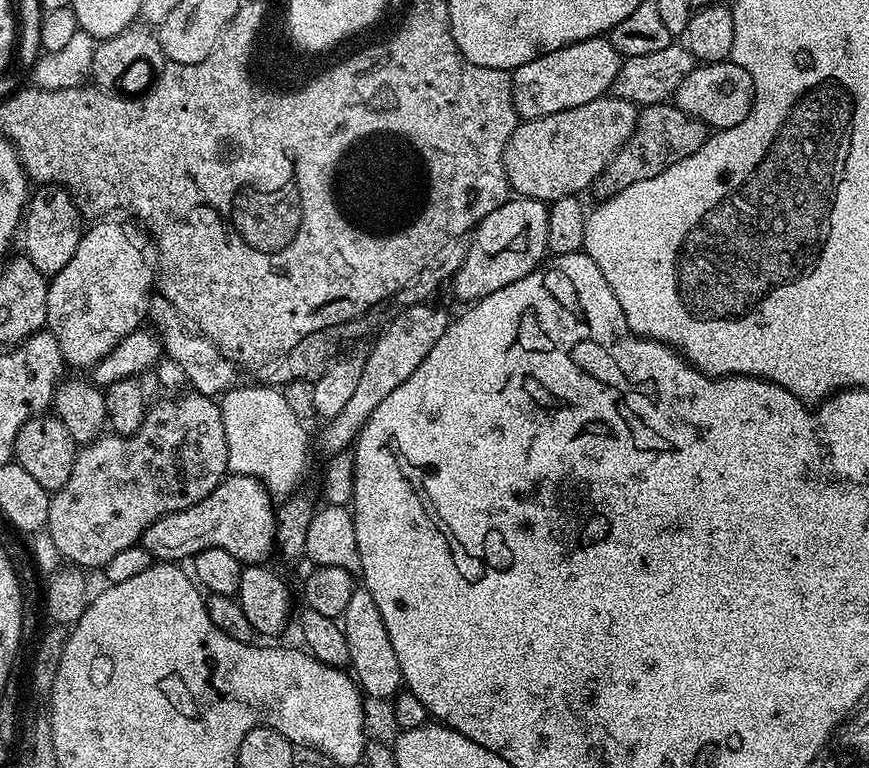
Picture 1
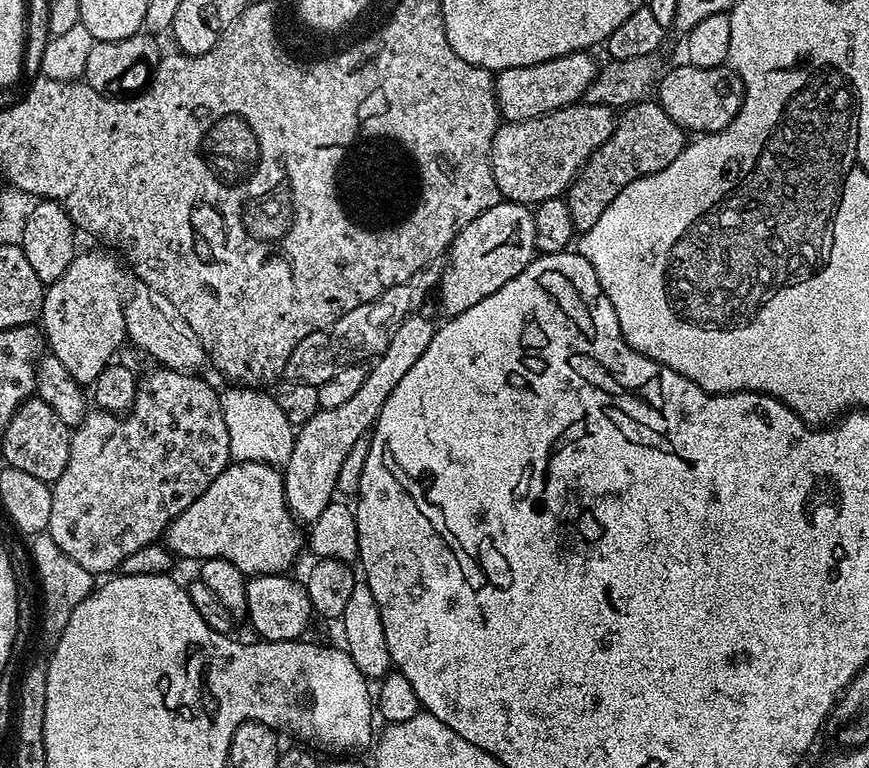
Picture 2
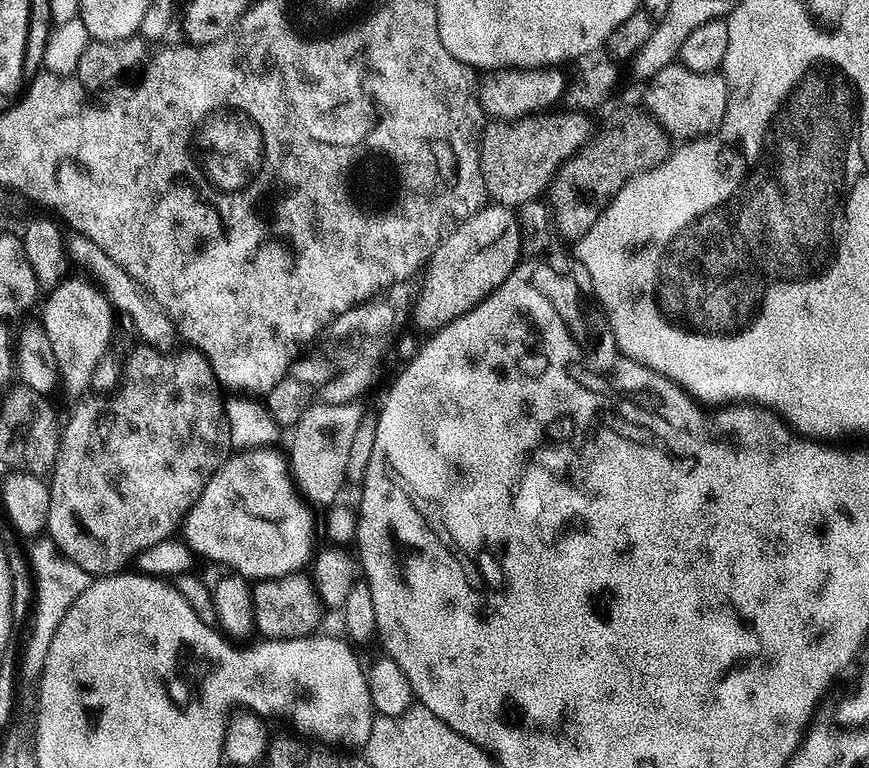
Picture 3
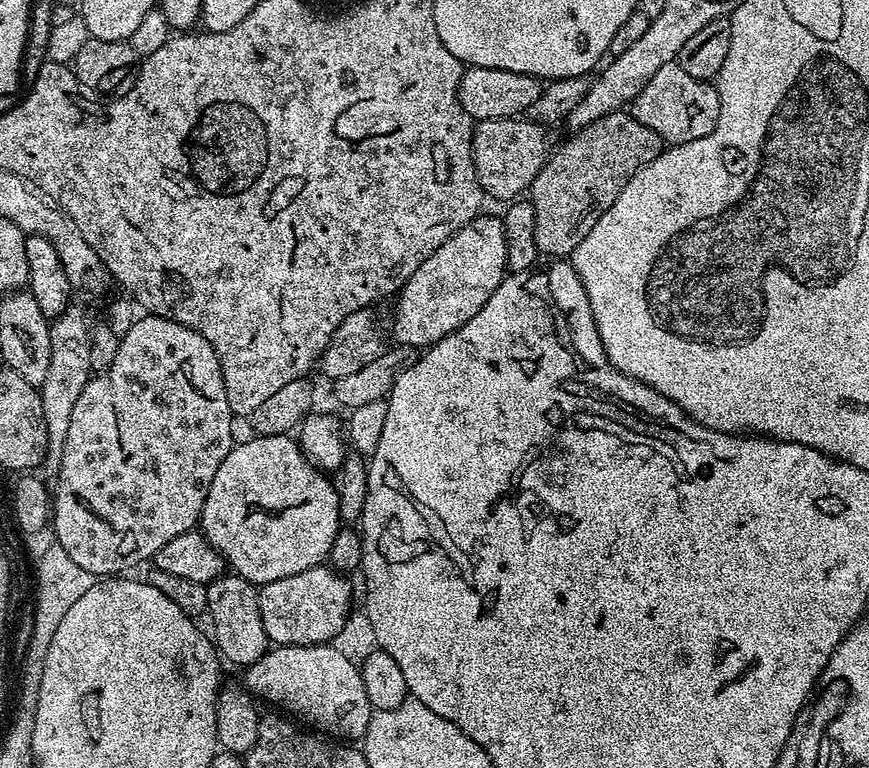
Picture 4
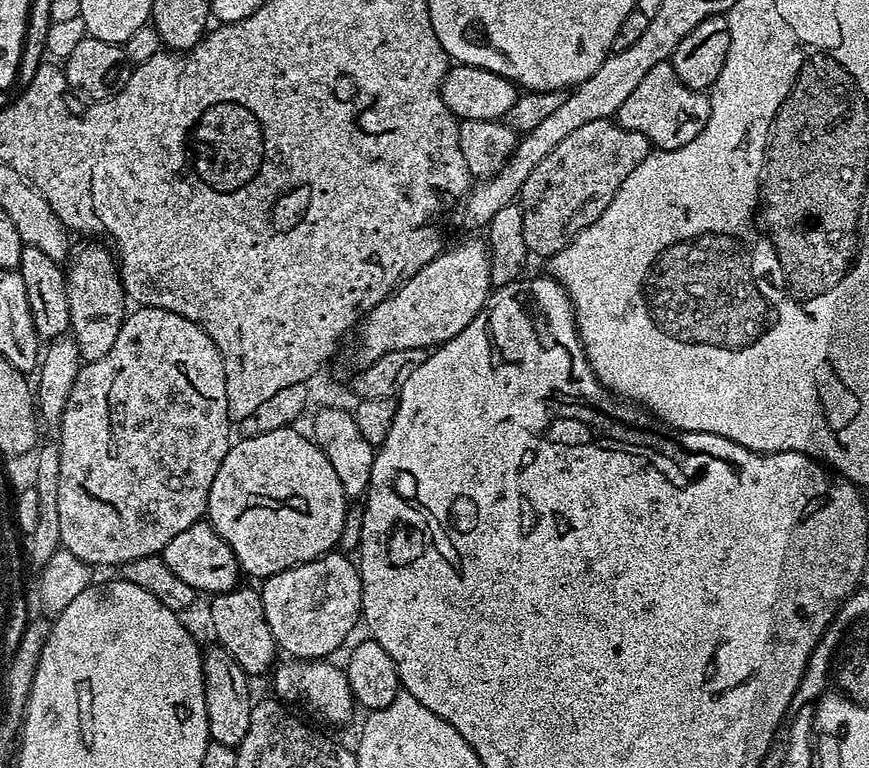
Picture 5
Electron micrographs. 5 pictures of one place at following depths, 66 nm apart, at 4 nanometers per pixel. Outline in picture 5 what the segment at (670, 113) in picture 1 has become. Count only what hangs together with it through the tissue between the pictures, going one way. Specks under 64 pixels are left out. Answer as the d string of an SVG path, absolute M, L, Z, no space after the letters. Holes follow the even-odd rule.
M615 119L590 122L574 130L574 134L562 138L562 142L558 142L558 146L554 146L554 150L550 150L550 154L546 154L534 170L530 170L530 178L526 178L518 197L522 210L522 234L529 253L533 257L551 258L561 252L578 233L598 219L606 206L610 206L610 198L618 194L618 186L626 182L630 170L641 164L649 151L650 145L645 136L638 134L638 130L626 130Z

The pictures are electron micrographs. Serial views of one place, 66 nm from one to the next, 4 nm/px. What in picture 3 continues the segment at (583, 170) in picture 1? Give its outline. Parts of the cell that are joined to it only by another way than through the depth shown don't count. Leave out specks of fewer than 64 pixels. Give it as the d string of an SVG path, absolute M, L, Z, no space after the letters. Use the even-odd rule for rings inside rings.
M548 110L543 114L524 116L520 120L492 120L485 123L480 133L480 169L484 179L484 190L489 201L503 208L519 210L526 202L547 193L556 171L587 142L590 135L589 117L582 112Z

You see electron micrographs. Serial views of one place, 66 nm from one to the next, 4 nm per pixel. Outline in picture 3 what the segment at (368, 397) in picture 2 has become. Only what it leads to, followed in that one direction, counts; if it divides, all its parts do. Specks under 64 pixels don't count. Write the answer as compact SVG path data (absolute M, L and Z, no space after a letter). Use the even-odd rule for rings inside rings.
M313 402L306 414L298 418L298 422L290 429L292 441L286 447L286 459L301 493L315 505L331 506L341 499L340 491L344 482L349 479L350 445L354 443L354 434L358 430L358 422L366 415L363 403L326 404Z

